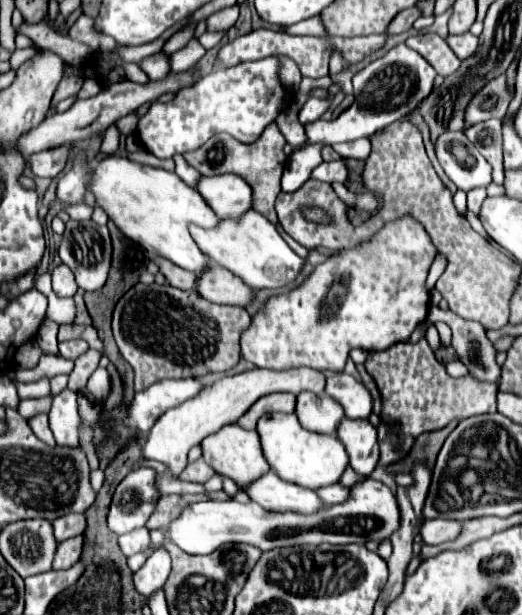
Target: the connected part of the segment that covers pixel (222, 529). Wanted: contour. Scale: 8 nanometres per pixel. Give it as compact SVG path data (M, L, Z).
M366 478L350 488L350 498L344 504L324 506L310 516L298 512L268 512L252 502L248 504L238 504L234 500L198 502L188 506L180 514L180 518L168 526L164 540L174 540L184 552L190 554L210 554L226 542L244 542L260 548L262 552L286 546L322 544L322 542L364 544L366 540L380 542L384 538L390 538L392 532L398 528L398 516L400 514L396 496L390 492L390 488L386 488L382 482Z

